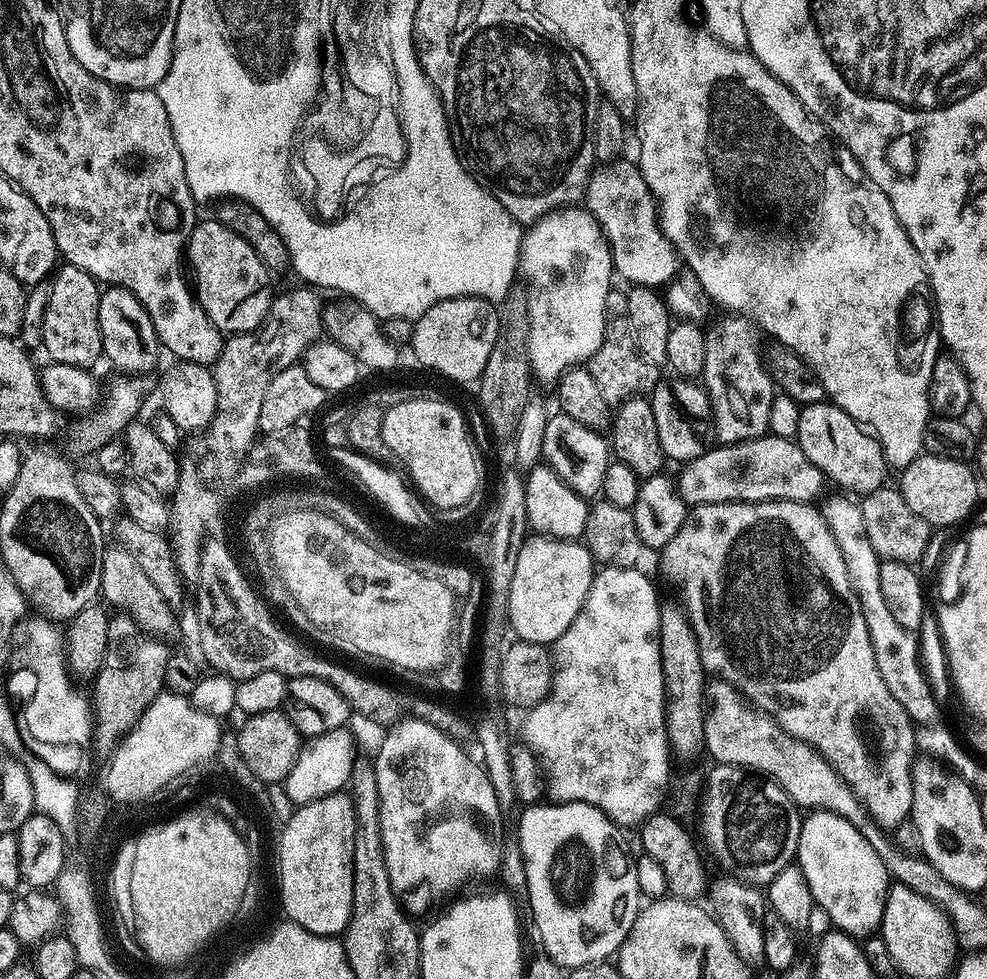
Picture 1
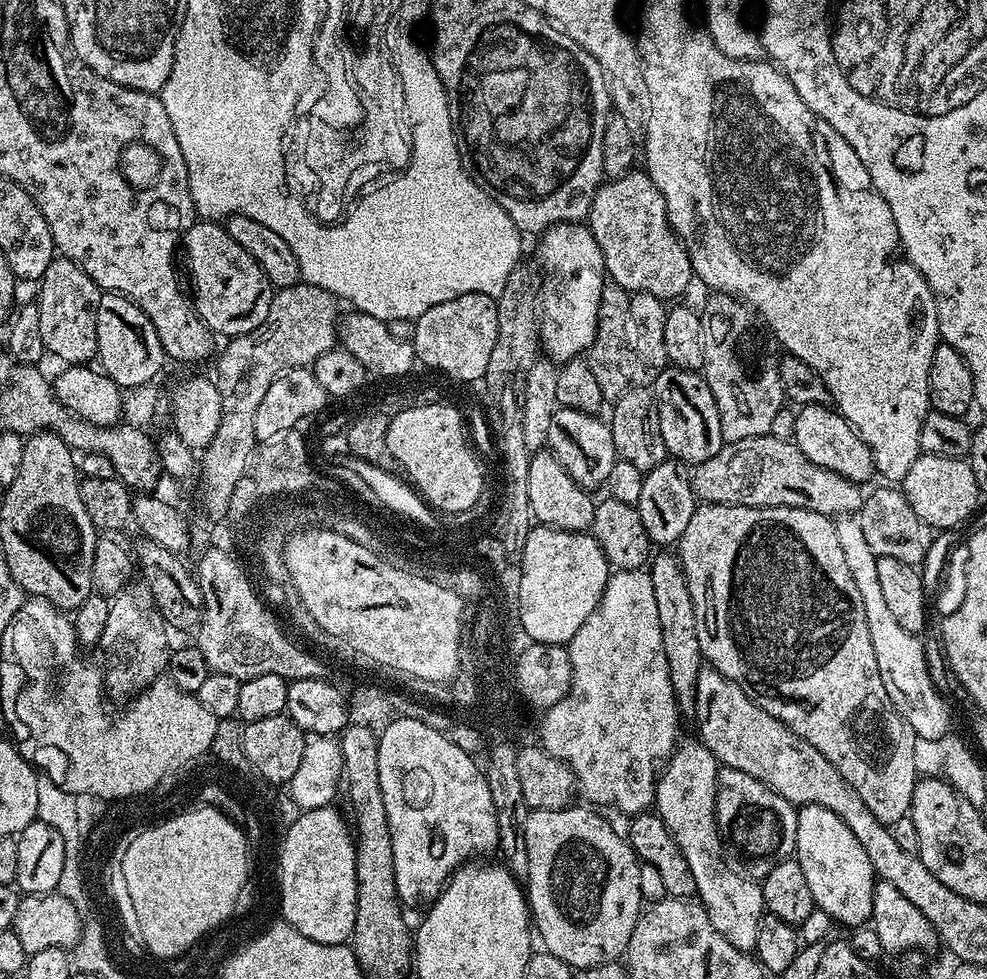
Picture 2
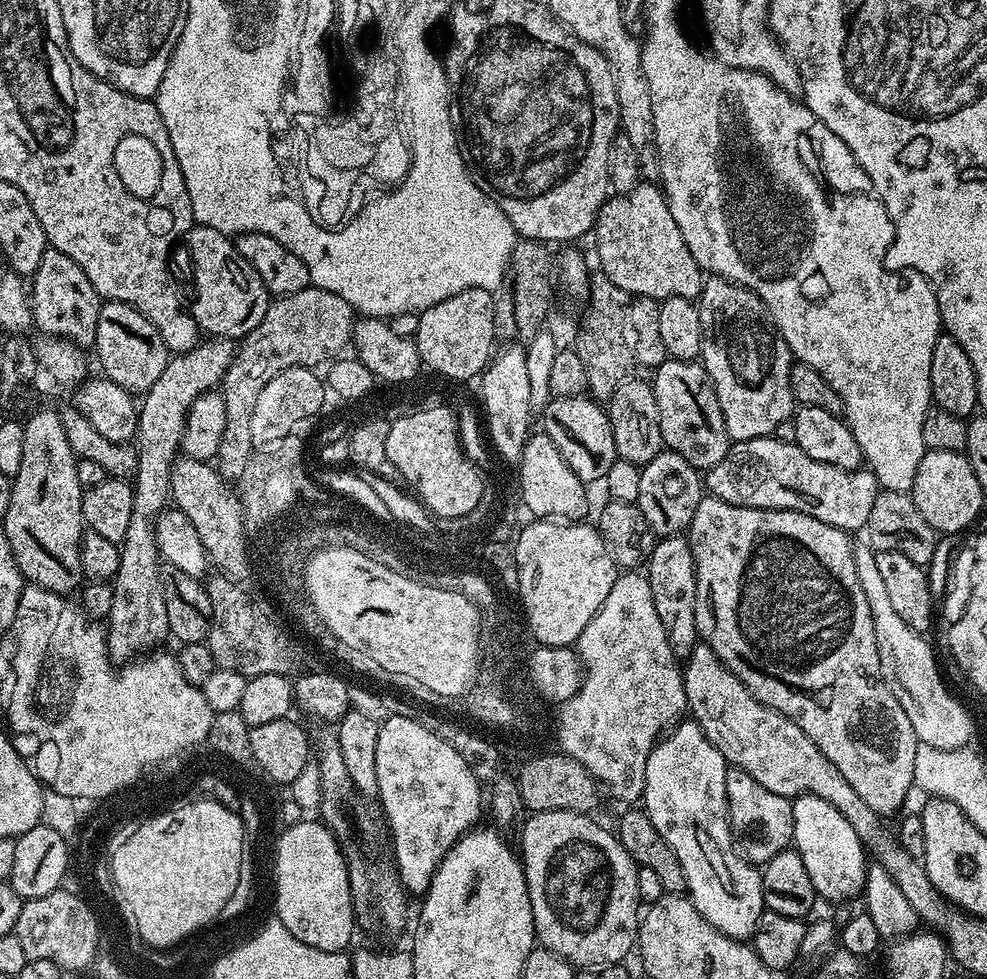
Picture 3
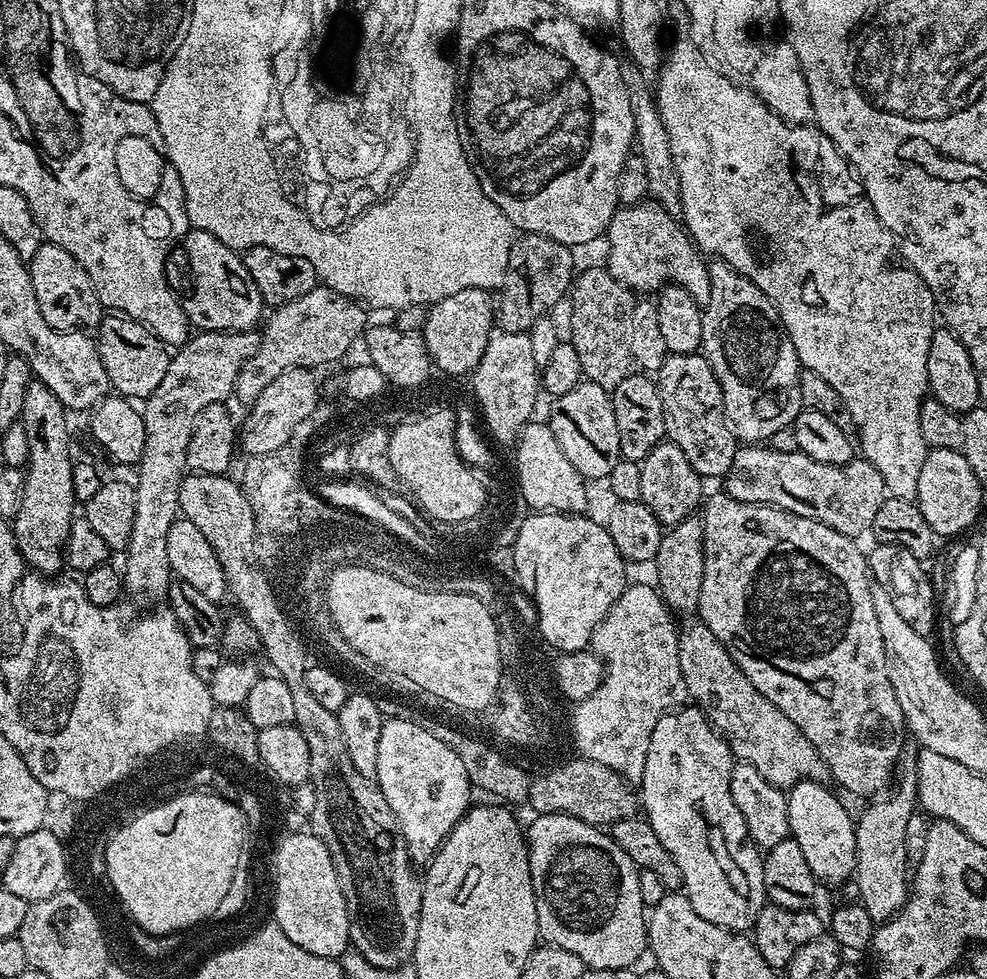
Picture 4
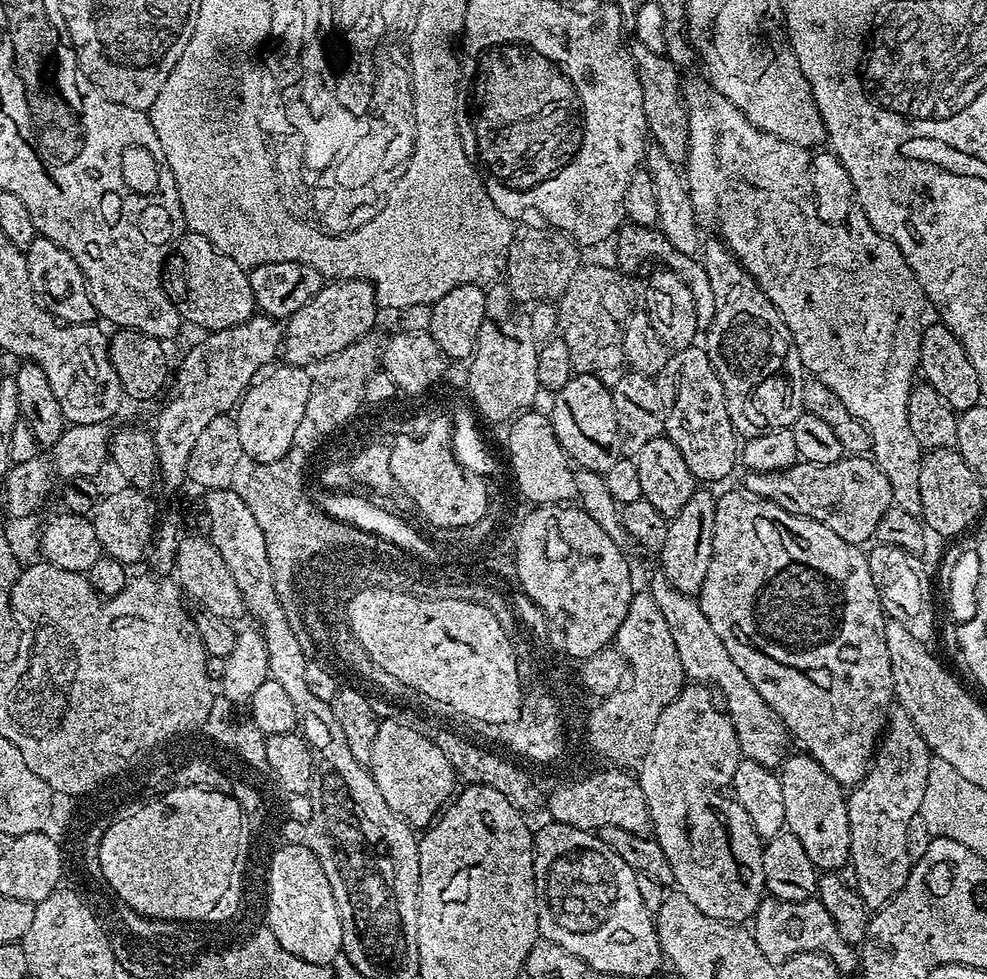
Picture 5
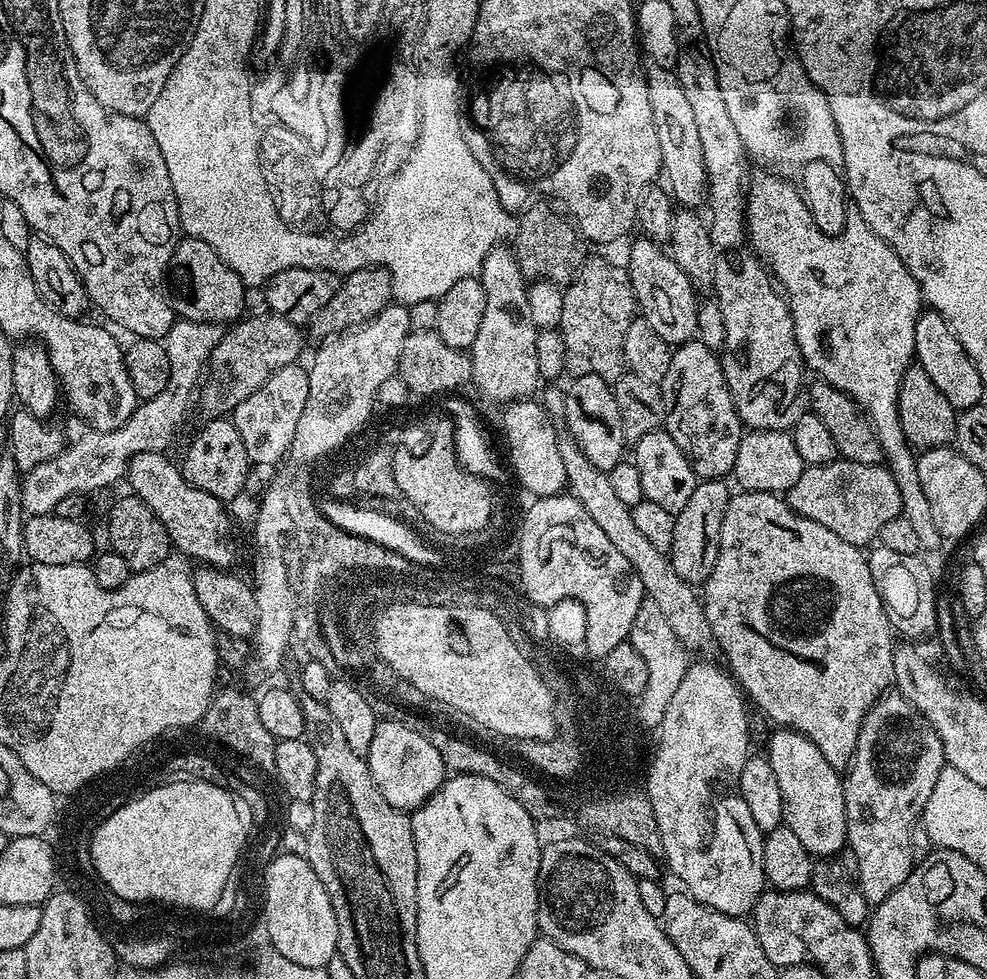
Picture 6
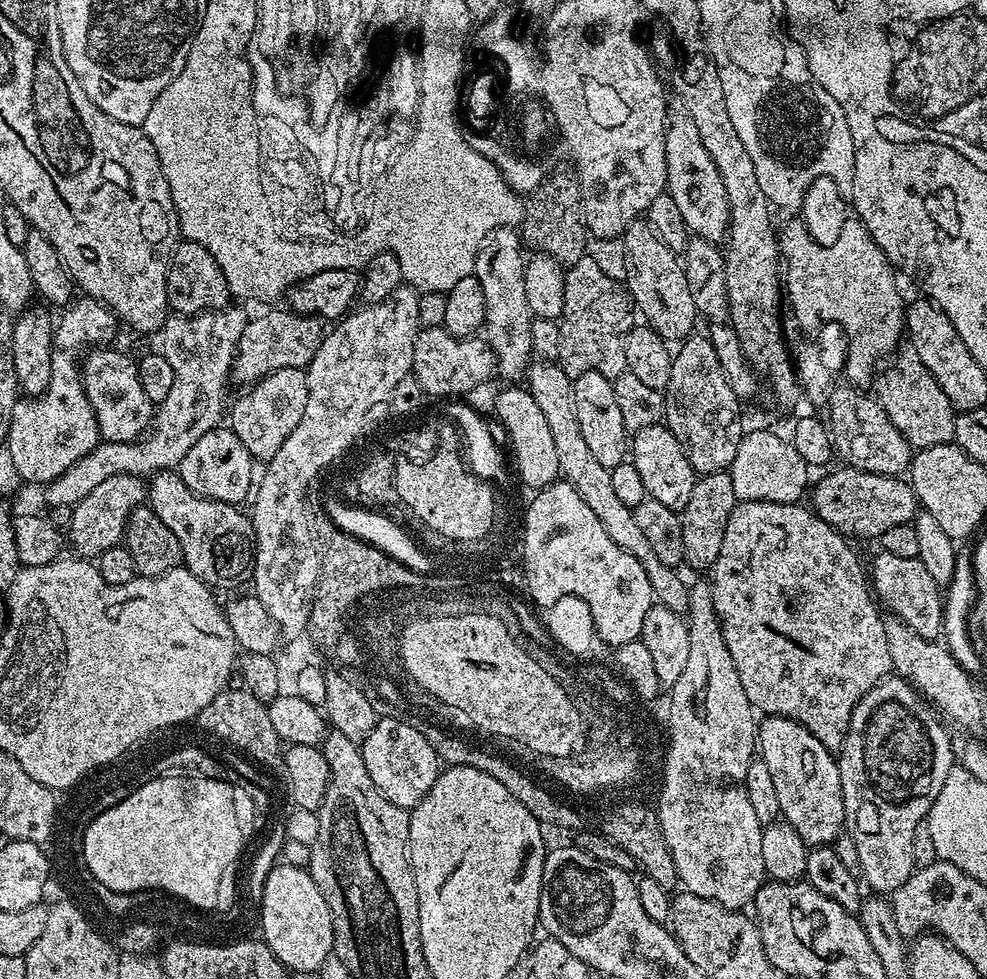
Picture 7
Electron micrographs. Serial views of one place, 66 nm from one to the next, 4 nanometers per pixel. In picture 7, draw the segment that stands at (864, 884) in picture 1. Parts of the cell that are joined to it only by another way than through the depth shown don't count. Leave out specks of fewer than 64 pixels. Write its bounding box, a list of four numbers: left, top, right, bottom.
[758,716,846,846]

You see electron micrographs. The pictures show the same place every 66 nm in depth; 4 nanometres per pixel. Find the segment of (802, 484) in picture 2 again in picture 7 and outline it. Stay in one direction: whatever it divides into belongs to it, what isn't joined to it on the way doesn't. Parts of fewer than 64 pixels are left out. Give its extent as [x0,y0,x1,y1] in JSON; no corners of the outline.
[810,466,918,538]

